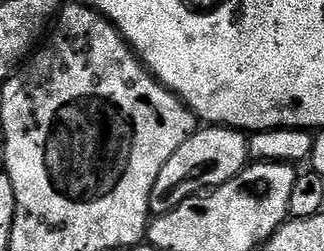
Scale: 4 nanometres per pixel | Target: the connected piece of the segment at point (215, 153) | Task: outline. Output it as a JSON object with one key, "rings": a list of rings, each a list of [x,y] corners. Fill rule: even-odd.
{"rings":[[[220,126],[198,127],[193,136],[187,138],[187,142],[183,142],[183,146],[179,146],[171,158],[167,158],[167,166],[159,170],[159,178],[155,178],[155,186],[151,190],[149,211],[154,217],[167,214],[184,200],[234,180],[249,163],[249,136],[246,133]]]}

